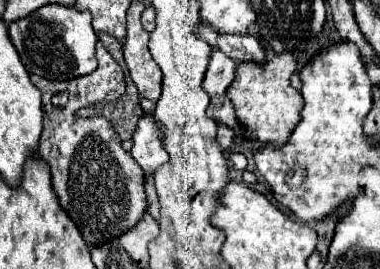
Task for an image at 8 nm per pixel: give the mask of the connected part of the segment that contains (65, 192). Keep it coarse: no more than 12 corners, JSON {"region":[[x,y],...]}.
{"region":[[100,41],[98,69],[30,75],[46,115],[40,157],[90,247],[148,209],[144,173],[96,97],[126,89]]}

